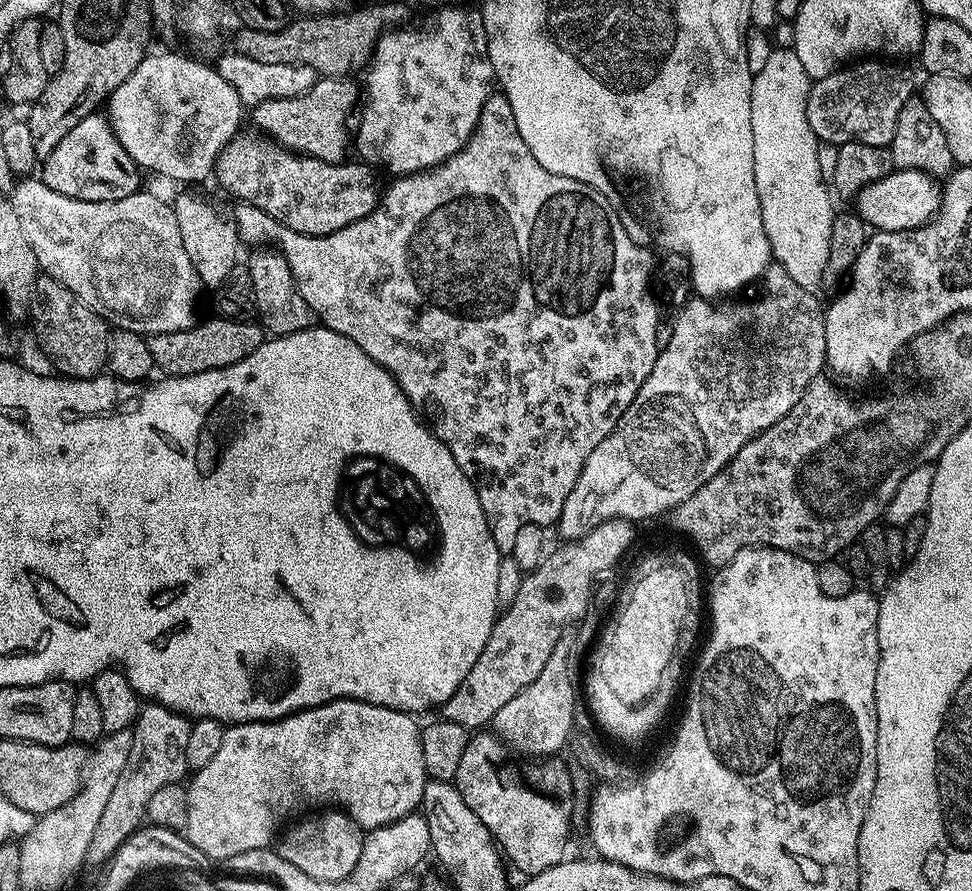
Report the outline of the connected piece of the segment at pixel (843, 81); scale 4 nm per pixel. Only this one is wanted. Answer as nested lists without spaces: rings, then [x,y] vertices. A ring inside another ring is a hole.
[[[864,58],[851,66],[841,67],[826,78],[815,81],[808,89],[806,118],[810,122],[810,130],[815,134],[817,141],[825,145],[828,143],[832,144],[831,146],[839,146],[857,140],[870,146],[888,148],[894,138],[894,130],[898,126],[898,114],[905,102],[913,99],[914,96],[911,74],[896,64],[899,63],[889,62],[884,58]]]

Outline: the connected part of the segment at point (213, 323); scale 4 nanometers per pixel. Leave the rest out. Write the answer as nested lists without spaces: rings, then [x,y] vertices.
[[[201,319],[186,330],[163,332],[147,337],[156,368],[164,371],[161,373],[165,377],[197,376],[200,372],[228,368],[231,364],[242,362],[250,354],[254,354],[254,350],[264,345],[266,333],[259,323],[247,320],[211,319]]]

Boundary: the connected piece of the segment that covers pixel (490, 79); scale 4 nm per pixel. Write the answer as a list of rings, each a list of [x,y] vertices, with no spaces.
[[[454,6],[441,7],[435,13],[429,28],[408,28],[409,26],[396,26],[385,31],[384,35],[376,41],[371,49],[372,61],[364,72],[364,88],[362,84],[362,96],[368,101],[363,101],[364,117],[360,120],[360,144],[368,148],[373,144],[376,148],[384,148],[384,160],[396,171],[396,174],[411,174],[425,170],[435,169],[437,164],[445,164],[452,156],[456,156],[463,148],[468,147],[468,140],[476,132],[476,127],[482,114],[482,106],[486,106],[488,97],[493,95],[496,71],[492,68],[490,54],[488,53],[488,35],[484,25],[484,13],[472,8],[454,8]]]

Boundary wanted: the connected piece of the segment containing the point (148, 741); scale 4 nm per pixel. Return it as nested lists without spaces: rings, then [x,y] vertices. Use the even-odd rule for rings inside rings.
[[[155,702],[145,703],[141,707],[140,715],[132,728],[132,745],[126,770],[122,770],[118,786],[114,794],[110,794],[110,802],[94,830],[94,838],[90,838],[87,858],[89,865],[107,865],[131,841],[128,839],[135,834],[136,827],[145,823],[148,803],[150,798],[154,798],[154,793],[167,784],[181,783],[189,775],[186,741],[190,739],[191,729],[189,717],[183,712],[177,712],[175,708],[167,708],[165,704]]]

